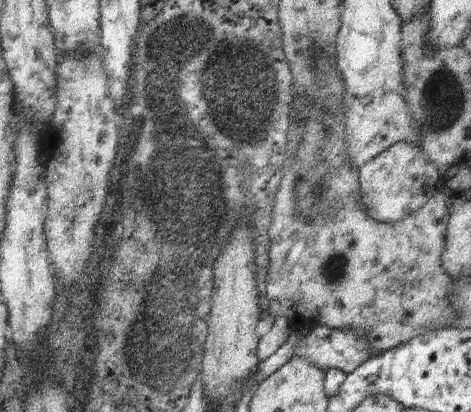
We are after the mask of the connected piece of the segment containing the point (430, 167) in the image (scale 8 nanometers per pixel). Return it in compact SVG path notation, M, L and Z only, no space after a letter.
M399 141L357 170L367 212L371 218L383 223L395 224L423 208L444 181L438 164L413 142Z

